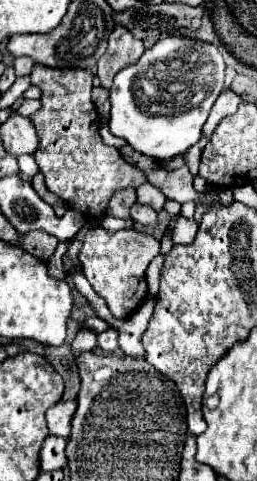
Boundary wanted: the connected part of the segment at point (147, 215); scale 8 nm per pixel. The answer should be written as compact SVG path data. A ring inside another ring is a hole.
M134 203L132 209L130 209L130 217L134 221L140 221L142 225L148 225L148 227L154 227L158 223L158 211L152 209L150 205L138 205L138 203Z

